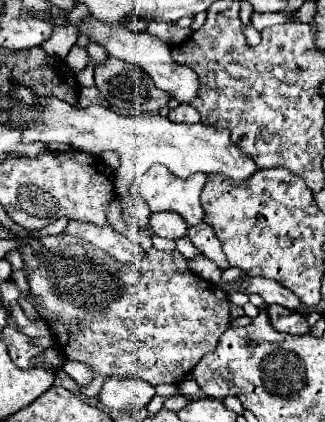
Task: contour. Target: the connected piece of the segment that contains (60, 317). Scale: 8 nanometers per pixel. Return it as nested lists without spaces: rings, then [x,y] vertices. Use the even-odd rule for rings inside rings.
[[[69,234],[45,236],[19,250],[23,254],[23,270],[29,276],[31,292],[41,300],[41,318],[45,318],[53,328],[61,352],[67,358],[87,362],[95,372],[93,382],[79,388],[89,398],[99,396],[101,384],[109,376],[143,378],[151,386],[179,384],[207,352],[215,351],[221,335],[229,326],[227,294],[217,284],[191,272],[185,256],[177,250],[161,252],[151,248],[139,268],[137,264],[119,264],[99,248]]]

